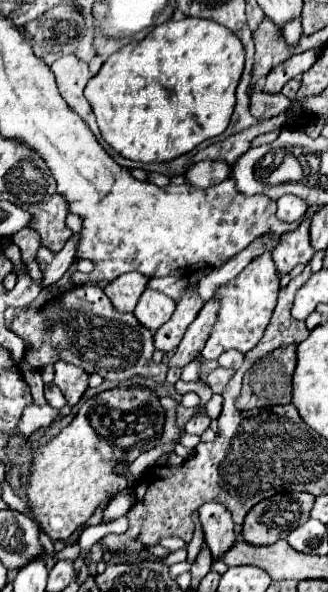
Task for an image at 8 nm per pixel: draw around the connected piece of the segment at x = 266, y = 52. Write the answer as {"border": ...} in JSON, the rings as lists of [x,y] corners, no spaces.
{"border":[[[264,17],[258,29],[254,31],[254,43],[256,43],[256,63],[252,69],[252,89],[258,87],[276,65],[284,63],[294,55],[288,53],[280,29],[276,29],[268,17]]]}

